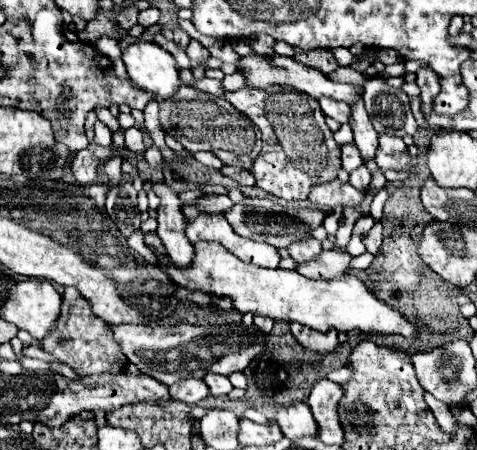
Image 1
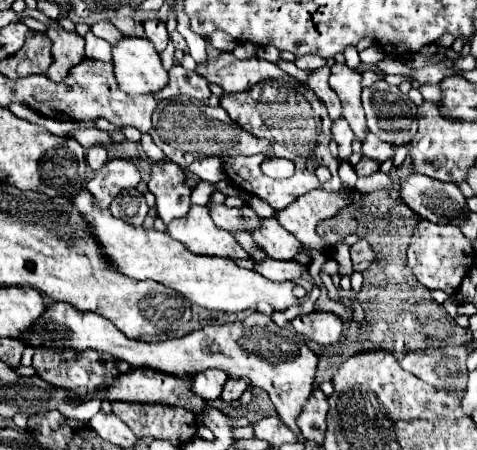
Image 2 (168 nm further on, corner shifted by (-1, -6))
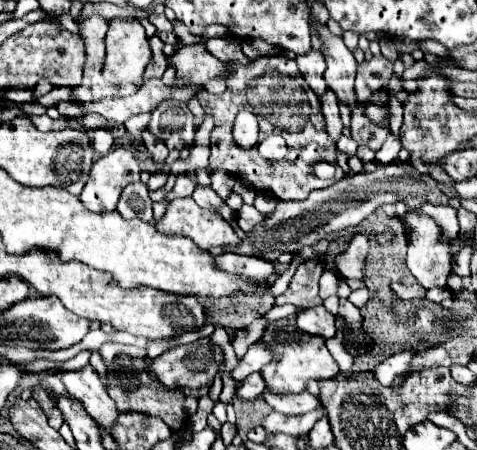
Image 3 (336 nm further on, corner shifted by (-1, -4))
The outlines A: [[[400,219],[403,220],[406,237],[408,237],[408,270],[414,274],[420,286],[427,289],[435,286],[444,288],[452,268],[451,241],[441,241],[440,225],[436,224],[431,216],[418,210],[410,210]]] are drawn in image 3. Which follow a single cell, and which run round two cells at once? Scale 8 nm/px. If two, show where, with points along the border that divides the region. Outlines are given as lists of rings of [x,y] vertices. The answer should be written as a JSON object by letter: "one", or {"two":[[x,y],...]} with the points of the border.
{"A":"one"}

